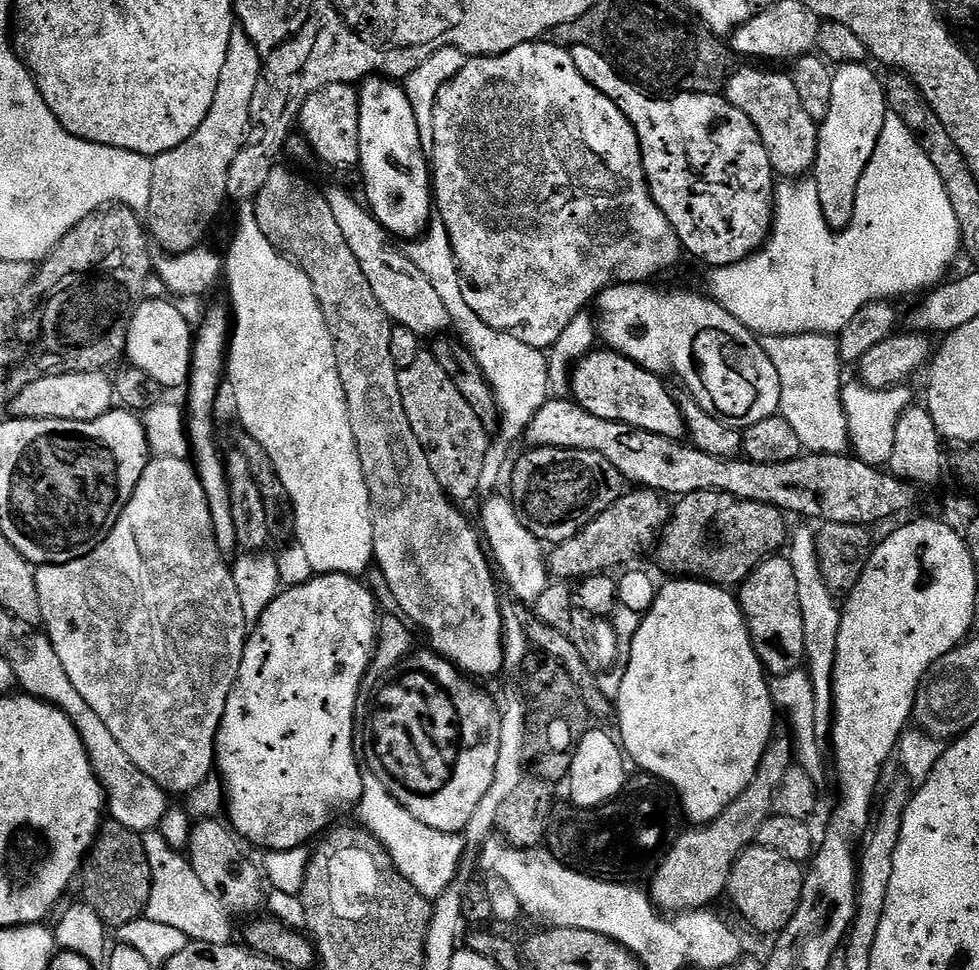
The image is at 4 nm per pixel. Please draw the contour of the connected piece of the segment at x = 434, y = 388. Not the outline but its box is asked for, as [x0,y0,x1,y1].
[398,351,490,502]

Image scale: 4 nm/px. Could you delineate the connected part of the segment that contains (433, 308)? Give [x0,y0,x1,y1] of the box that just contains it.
[327,188,450,338]

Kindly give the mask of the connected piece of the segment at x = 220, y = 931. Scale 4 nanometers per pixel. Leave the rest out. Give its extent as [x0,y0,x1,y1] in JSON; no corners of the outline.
[142,830,233,945]

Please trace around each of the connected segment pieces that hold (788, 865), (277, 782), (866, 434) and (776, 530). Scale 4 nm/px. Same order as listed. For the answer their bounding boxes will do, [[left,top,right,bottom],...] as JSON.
[[727,846,804,934],[215,572,378,852],[841,382,913,466],[654,492,790,586]]

